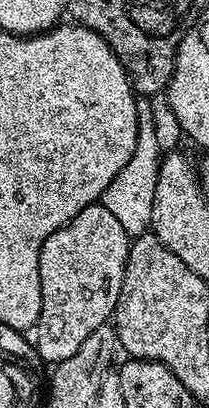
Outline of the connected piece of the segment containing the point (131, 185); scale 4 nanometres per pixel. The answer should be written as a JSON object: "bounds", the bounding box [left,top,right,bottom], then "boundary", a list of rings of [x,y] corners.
{"bounds":[100,96,162,237],"boundary":[[[137,96],[136,108],[138,109],[138,141],[135,143],[134,154],[119,170],[117,177],[114,177],[100,198],[103,207],[109,209],[110,213],[121,222],[130,237],[145,234],[151,228],[154,190],[162,158],[162,152],[155,136],[151,98]]]}

